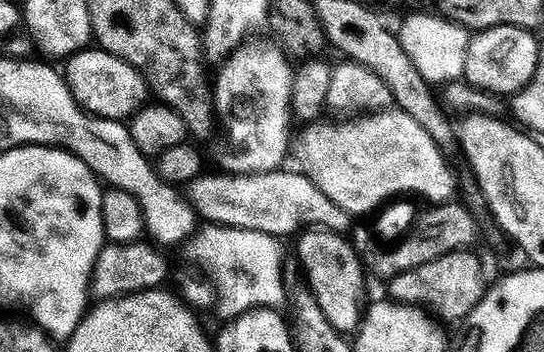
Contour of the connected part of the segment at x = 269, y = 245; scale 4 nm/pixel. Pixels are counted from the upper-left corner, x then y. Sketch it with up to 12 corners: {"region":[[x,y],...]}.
{"region":[[206,225],[184,250],[223,320],[287,306],[281,245]]}

